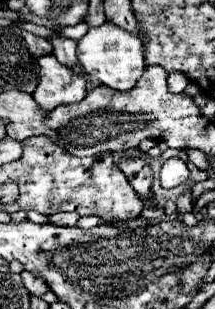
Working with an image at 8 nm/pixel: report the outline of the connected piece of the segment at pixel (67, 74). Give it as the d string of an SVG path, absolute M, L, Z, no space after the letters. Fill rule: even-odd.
M41 56L39 68L39 84L33 98L45 110L53 110L61 104L75 104L87 96L85 78L63 66L55 56Z

